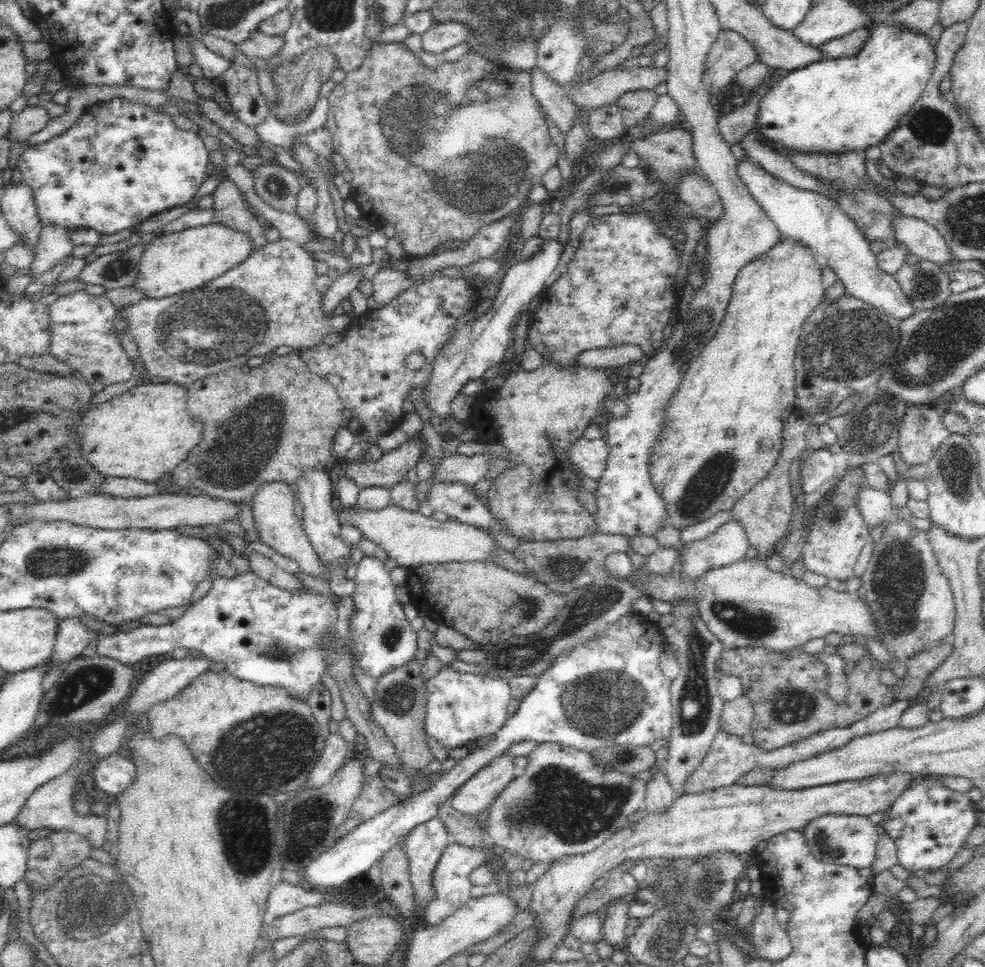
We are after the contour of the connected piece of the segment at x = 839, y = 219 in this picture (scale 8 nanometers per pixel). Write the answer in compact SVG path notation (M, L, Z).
M750 158L737 162L737 175L744 183L748 194L756 199L760 209L775 223L782 237L800 241L806 245L820 264L833 271L836 280L843 282L845 292L905 321L916 312L912 301L904 294L893 274L879 267L876 255L854 221L838 206L835 200L812 192L800 190L778 177L769 174Z

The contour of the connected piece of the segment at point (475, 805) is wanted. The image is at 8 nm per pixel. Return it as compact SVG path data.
M512 756L492 759L452 794L449 805L458 813L472 817L489 808L497 794L514 778Z

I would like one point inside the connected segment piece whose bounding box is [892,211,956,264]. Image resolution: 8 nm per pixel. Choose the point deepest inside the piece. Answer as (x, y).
(922, 239)

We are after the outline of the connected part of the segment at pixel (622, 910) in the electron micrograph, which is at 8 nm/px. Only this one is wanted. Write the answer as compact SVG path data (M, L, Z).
M616 898L606 904L606 917L601 928L601 940L614 948L624 949L627 937L624 934L627 920L630 918L628 909L632 902Z

